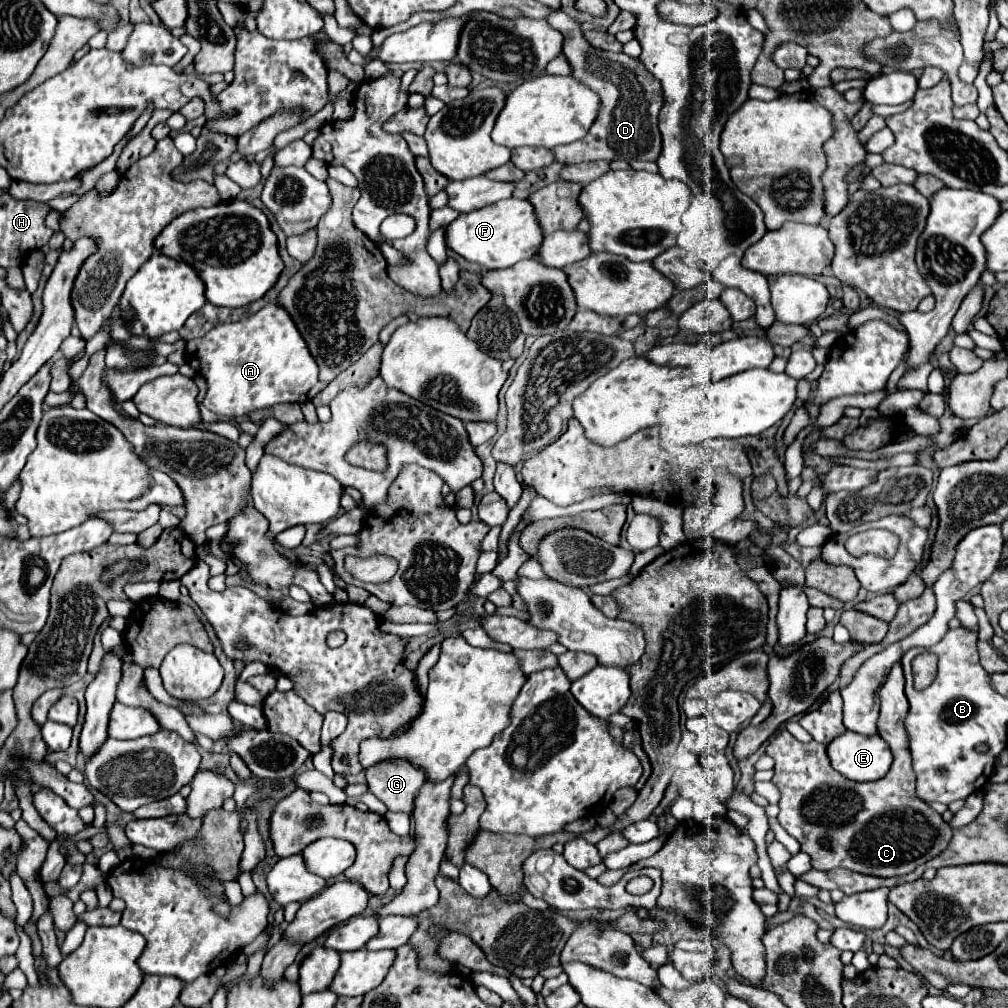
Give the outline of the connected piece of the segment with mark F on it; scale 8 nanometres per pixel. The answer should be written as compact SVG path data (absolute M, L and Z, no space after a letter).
M515 197L477 209L473 213L463 213L447 225L447 247L451 247L455 253L469 261L479 263L485 271L507 269L517 261L535 257L541 241L543 229L537 221L533 205L525 199Z

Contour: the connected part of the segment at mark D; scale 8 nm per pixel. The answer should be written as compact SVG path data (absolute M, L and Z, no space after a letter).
M553 11L545 17L545 21L567 35L567 41L563 45L563 53L567 55L573 75L587 83L603 101L603 107L599 111L597 123L591 127L591 131L571 145L559 145L555 147L555 161L563 165L571 163L583 163L583 161L597 161L597 159L621 159L621 161L657 161L661 153L661 133L657 127L657 117L663 107L663 91L659 87L659 81L647 71L643 71L643 63L637 59L625 55L625 53L611 53L591 47L579 29L579 23L567 19L563 11Z

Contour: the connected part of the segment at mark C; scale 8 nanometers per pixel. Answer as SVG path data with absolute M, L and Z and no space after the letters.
M897 663L885 685L881 687L879 699L881 699L881 715L879 715L879 735L889 743L893 751L893 765L891 771L871 783L855 783L837 773L827 757L827 747L817 741L801 743L797 741L787 729L779 731L775 737L771 737L765 745L765 753L773 757L775 761L775 775L773 783L781 791L779 799L779 823L783 823L783 829L795 837L801 845L801 851L811 857L813 869L835 869L835 867L845 867L857 873L865 875L879 875L879 877L897 877L897 875L907 875L915 867L927 863L935 855L939 855L951 841L953 829L949 823L943 821L943 817L933 811L925 801L921 801L915 793L915 773L911 767L911 751L909 751L909 737L905 731L905 717L909 711L907 697L903 693L903 669Z

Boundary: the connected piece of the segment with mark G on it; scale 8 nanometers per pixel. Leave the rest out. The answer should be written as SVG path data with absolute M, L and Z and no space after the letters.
M405 761L377 763L367 769L369 791L387 805L389 811L413 813L413 801L425 781L425 773Z

